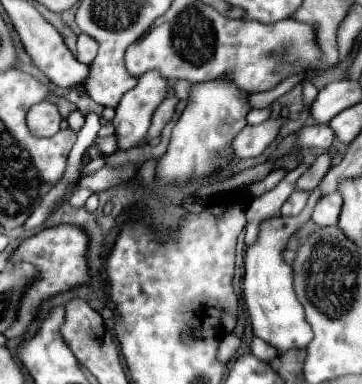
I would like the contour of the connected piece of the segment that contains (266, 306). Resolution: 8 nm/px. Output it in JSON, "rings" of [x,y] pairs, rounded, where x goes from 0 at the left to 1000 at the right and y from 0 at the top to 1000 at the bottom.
{"rings":[[[881,484],[859,500],[848,523],[843,549],[826,555],[820,565],[743,565],[721,576],[715,586],[715,612],[699,638],[682,643],[677,654],[677,721],[671,721],[671,763],[677,763],[677,789],[688,799],[693,841],[699,841],[699,867],[704,878],[727,883],[732,893],[754,898],[776,914],[793,909],[837,909],[859,893],[865,862],[843,831],[837,794],[815,773],[809,753],[809,701],[787,685],[782,654],[793,648],[798,622],[820,607],[820,596],[859,570],[867,539],[887,508]]]}

